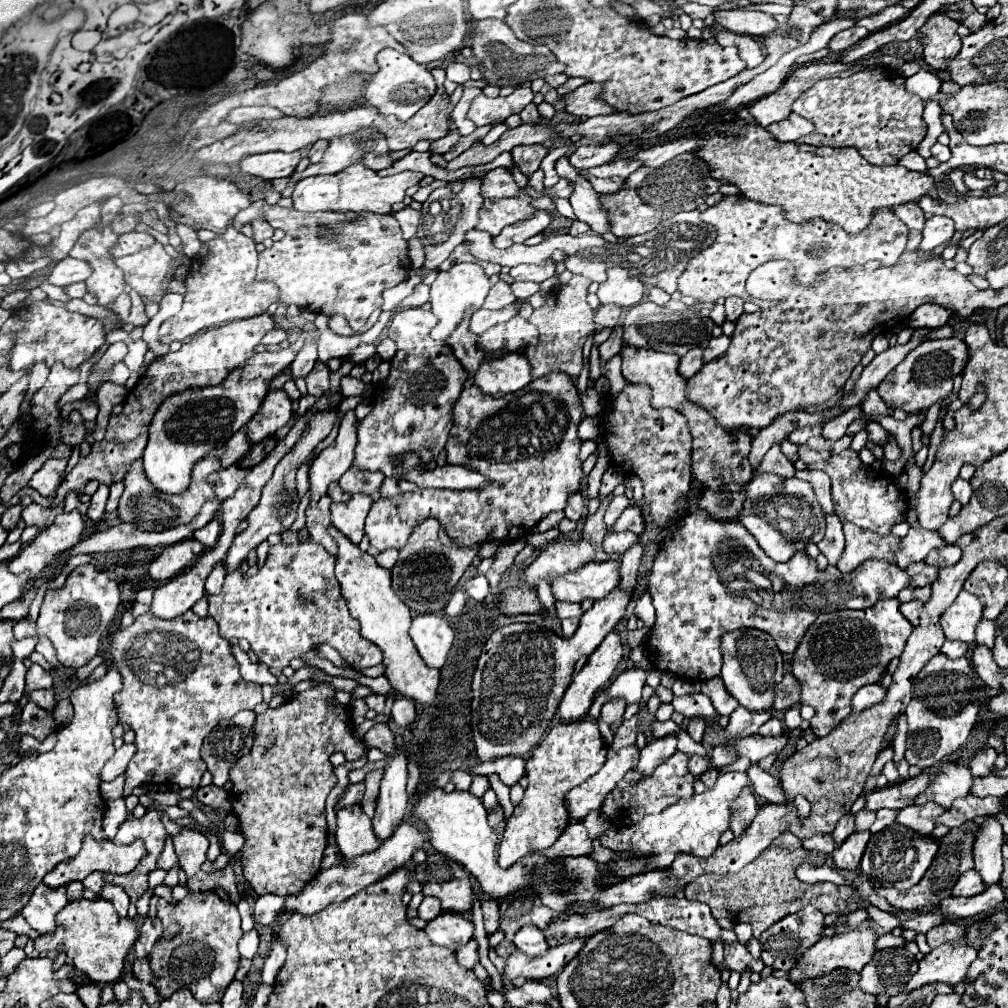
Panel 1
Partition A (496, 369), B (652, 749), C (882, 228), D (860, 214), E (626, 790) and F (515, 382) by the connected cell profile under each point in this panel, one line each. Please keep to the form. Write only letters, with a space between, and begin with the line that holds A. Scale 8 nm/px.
A F
B
C
D
E

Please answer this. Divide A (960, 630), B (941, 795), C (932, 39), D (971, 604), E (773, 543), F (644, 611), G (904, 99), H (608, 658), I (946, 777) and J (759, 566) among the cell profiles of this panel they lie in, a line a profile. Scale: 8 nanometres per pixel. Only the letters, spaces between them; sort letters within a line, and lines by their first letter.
A D
B I
C
E
F
G
H
J

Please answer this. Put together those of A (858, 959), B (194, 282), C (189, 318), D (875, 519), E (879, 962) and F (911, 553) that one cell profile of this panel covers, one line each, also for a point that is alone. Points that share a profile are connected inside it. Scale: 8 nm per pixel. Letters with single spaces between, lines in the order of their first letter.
A
B C
D
E
F

